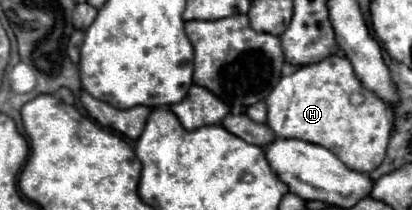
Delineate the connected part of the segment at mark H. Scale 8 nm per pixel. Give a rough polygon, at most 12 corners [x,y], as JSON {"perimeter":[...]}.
{"perimeter":[[344,56],[284,76],[266,98],[278,138],[328,148],[370,174],[392,108]]}

